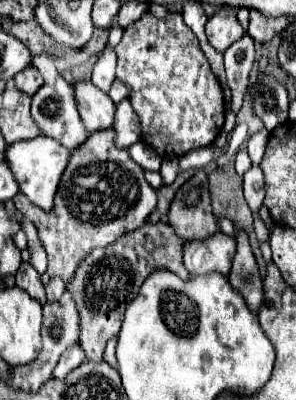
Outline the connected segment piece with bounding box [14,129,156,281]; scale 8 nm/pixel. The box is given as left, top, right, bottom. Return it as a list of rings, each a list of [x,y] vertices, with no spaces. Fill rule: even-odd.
[[[94,131],[80,147],[70,153],[68,165],[62,173],[54,207],[50,211],[36,209],[24,193],[14,197],[16,209],[30,219],[48,253],[48,277],[68,281],[72,271],[96,247],[114,243],[126,231],[136,231],[156,207],[156,191],[146,183],[144,171],[130,159],[126,149],[114,145],[114,131]]]

